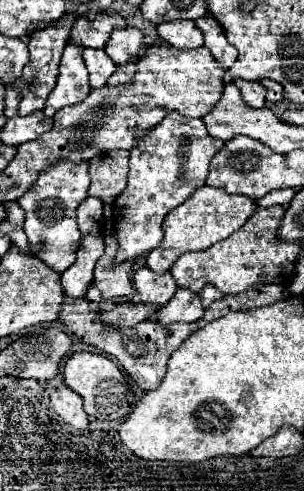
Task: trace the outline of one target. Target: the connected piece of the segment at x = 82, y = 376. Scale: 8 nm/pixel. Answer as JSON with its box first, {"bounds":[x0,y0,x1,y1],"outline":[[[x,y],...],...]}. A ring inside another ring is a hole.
{"bounds":[64,351,130,431],"outline":[[[88,351],[74,353],[68,357],[68,361],[64,365],[64,383],[84,399],[84,409],[88,413],[88,419],[90,419],[92,427],[98,431],[108,431],[106,427],[110,427],[110,431],[112,431],[114,419],[124,423],[124,415],[116,415],[118,397],[114,393],[120,391],[120,387],[130,387],[130,385],[122,385],[124,381],[120,381],[120,379],[126,379],[126,377],[120,373],[118,365],[112,363],[112,359],[98,355],[98,353],[88,353]],[[98,405],[106,405],[106,407],[98,407]]]}

